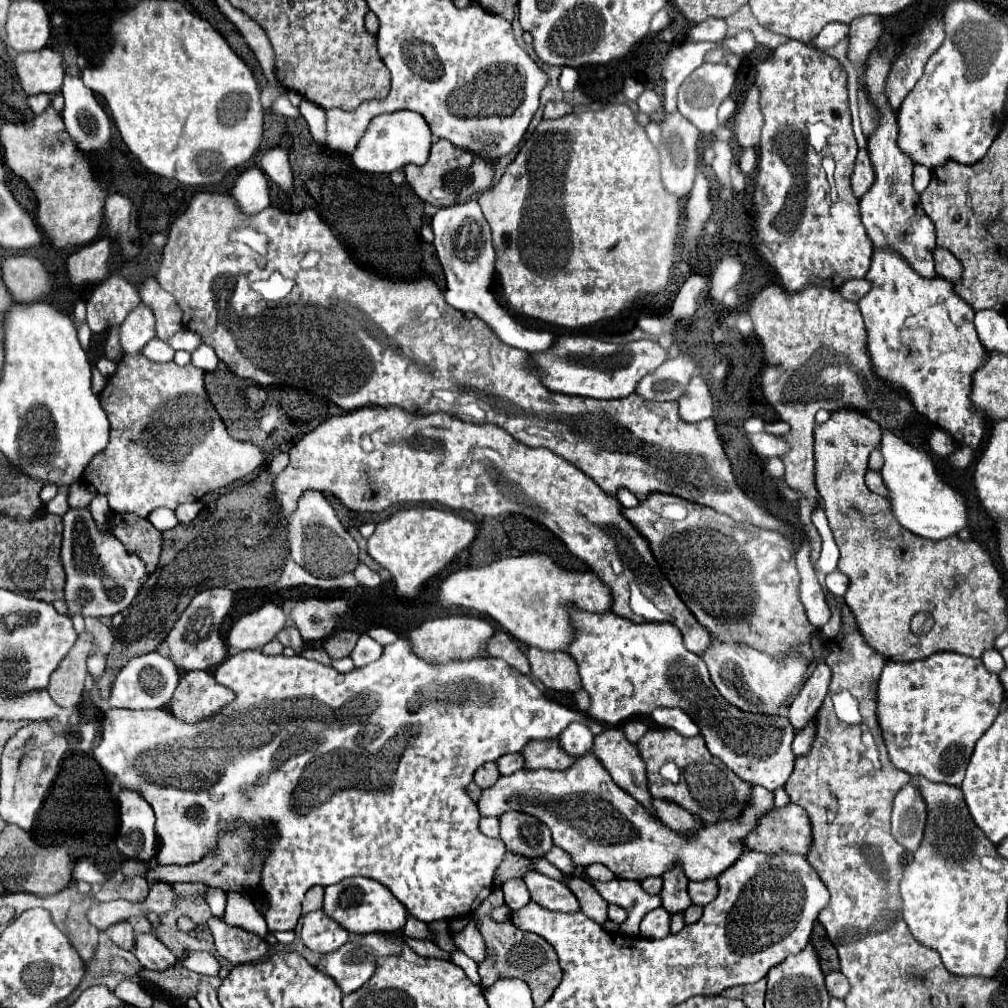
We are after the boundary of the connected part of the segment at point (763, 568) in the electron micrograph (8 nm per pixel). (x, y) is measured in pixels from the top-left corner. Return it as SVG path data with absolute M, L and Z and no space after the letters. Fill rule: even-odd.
M653 492L639 500L635 508L623 508L623 516L647 540L661 572L677 590L685 606L717 640L739 640L771 656L785 654L785 650L801 650L813 660L811 638L817 630L809 624L805 608L799 600L799 572L795 566L795 548L779 532L757 528L747 522L735 522L709 506L687 502L675 494Z

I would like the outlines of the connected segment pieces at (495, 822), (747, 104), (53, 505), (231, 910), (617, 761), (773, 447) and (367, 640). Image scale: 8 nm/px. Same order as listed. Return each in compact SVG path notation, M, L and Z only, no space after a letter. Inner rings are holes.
M481 818L479 830L489 838L499 838L499 818Z
M751 86L743 106L733 116L733 136L743 148L757 146L763 126L763 114L759 110L759 88Z
M59 488L57 496L55 496L51 502L47 502L47 512L53 512L53 514L57 514L57 516L63 516L63 514L69 510L67 496L69 496L67 488Z
M229 892L227 894L227 910L225 910L225 916L223 920L229 924L229 926L239 926L243 930L249 930L261 938L267 936L267 926L265 926L265 918L261 912L257 912L253 900L249 900L247 894L235 894L235 892Z
M607 728L595 736L591 752L597 756L601 766L611 774L613 782L641 802L651 814L651 794L647 788L645 764L635 744L631 744L621 728Z
M761 432L761 434L751 434L749 436L749 442L753 446L753 450L759 454L759 456L781 456L789 450L789 444L779 438L779 436L773 436L773 434L767 434L767 432Z
M361 634L357 646L351 652L351 660L355 662L355 666L365 666L365 664L371 664L377 658L381 658L381 654L383 654L383 646L379 642L375 642L371 636Z

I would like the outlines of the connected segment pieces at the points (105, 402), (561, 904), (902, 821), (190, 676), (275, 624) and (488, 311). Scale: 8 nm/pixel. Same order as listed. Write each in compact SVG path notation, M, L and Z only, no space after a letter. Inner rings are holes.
M123 356L117 362L117 370L107 378L105 388L99 394L101 408L107 412L111 424L109 444L105 450L101 450L101 454L93 456L93 462L89 462L85 474L81 476L85 484L93 484L99 494L107 496L109 506L115 512L133 512L147 518L149 512L159 506L177 508L183 502L195 502L207 492L225 488L235 480L251 474L265 462L261 448L251 442L233 440L227 434L223 420L207 398L203 374L205 372L195 368L193 364L155 364L141 356Z
M529 872L525 876L525 884L531 894L531 900L543 908L549 908L555 912L577 912L579 910L577 898L571 894L571 890L563 882L557 882L539 872Z
M905 784L893 802L891 828L893 836L905 850L915 852L921 844L923 830L927 822L927 806L915 784Z
M185 672L169 702L171 712L183 722L203 720L233 700L233 692L215 682L211 672Z
M269 602L255 612L243 614L231 628L227 642L235 650L251 650L251 648L263 648L267 642L271 642L285 626L285 614L283 610Z
M477 200L455 204L451 208L441 208L433 220L431 228L435 234L435 250L437 258L443 266L447 290L445 300L449 306L461 310L461 312L473 312L477 318L481 318L491 332L503 340L505 344L525 350L525 352L543 352L549 350L555 344L555 336L545 330L531 330L525 328L521 322L517 322L499 302L495 300L491 292L493 274L495 274L495 248L491 242L491 228L481 212L481 206Z

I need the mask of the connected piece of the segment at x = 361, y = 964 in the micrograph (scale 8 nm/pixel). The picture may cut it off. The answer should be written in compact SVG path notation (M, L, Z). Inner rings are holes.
M361 934L361 936L351 936L351 940L341 946L341 950L323 954L321 960L317 962L317 970L331 976L335 984L341 988L343 994L351 994L359 990L375 972L375 956L385 956L385 954L399 954L401 952L401 942L403 938L397 938L393 934Z

